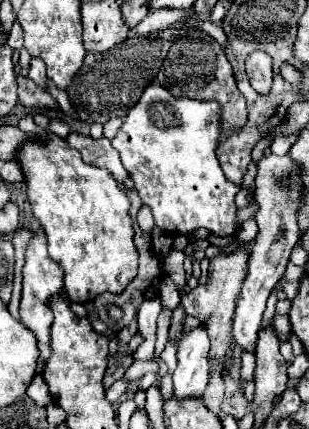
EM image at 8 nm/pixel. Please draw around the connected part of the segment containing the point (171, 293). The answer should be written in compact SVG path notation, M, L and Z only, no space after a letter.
M165 277L161 281L161 285L159 286L159 298L161 304L171 310L175 309L181 303L176 286L169 277Z

